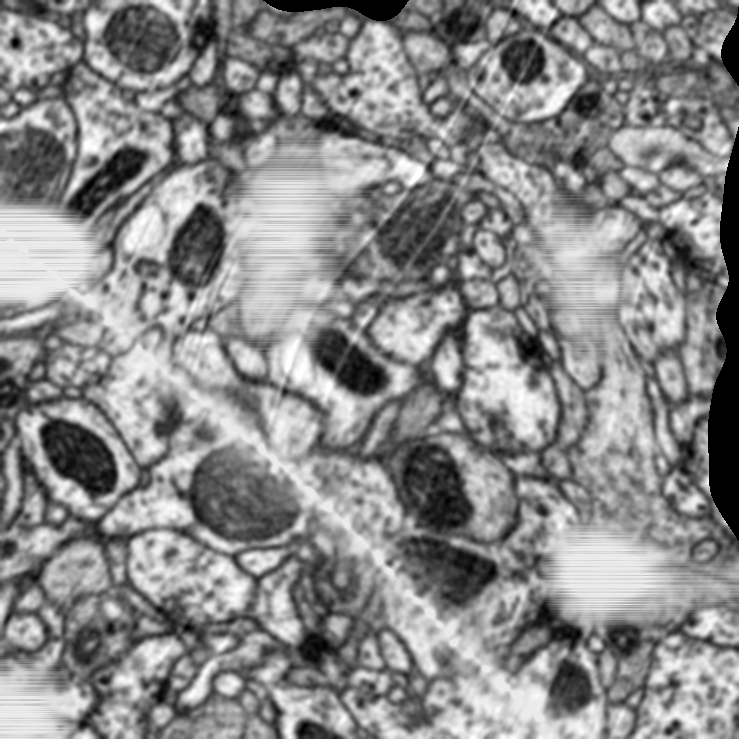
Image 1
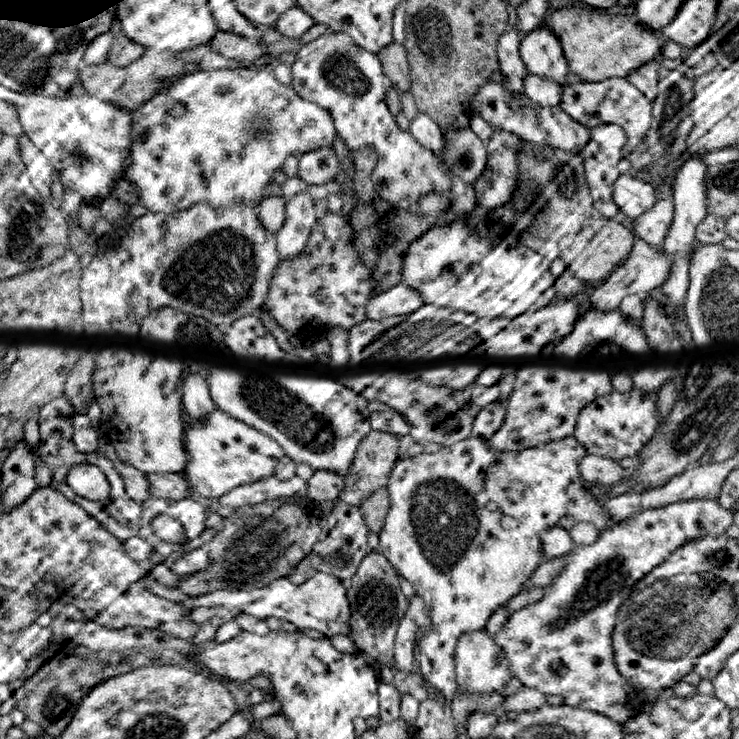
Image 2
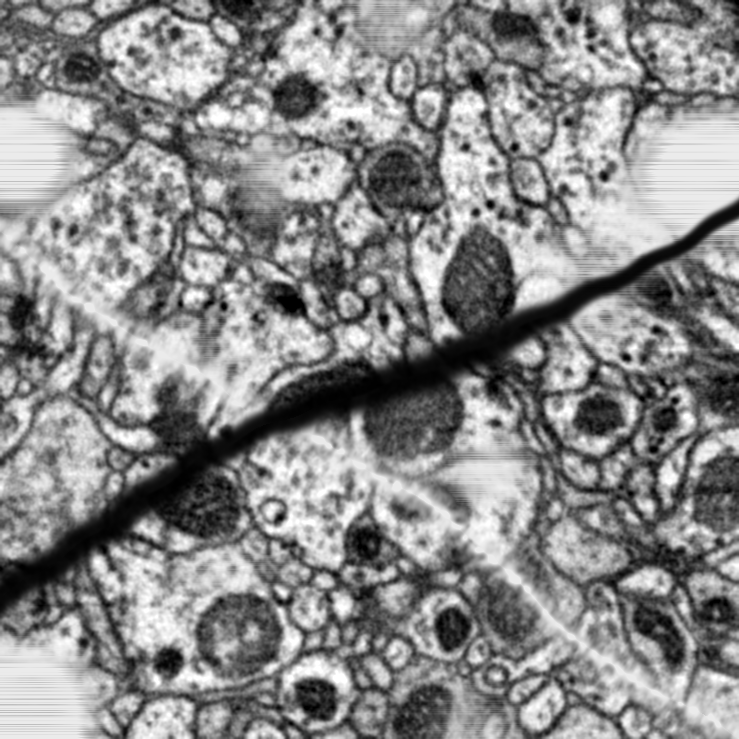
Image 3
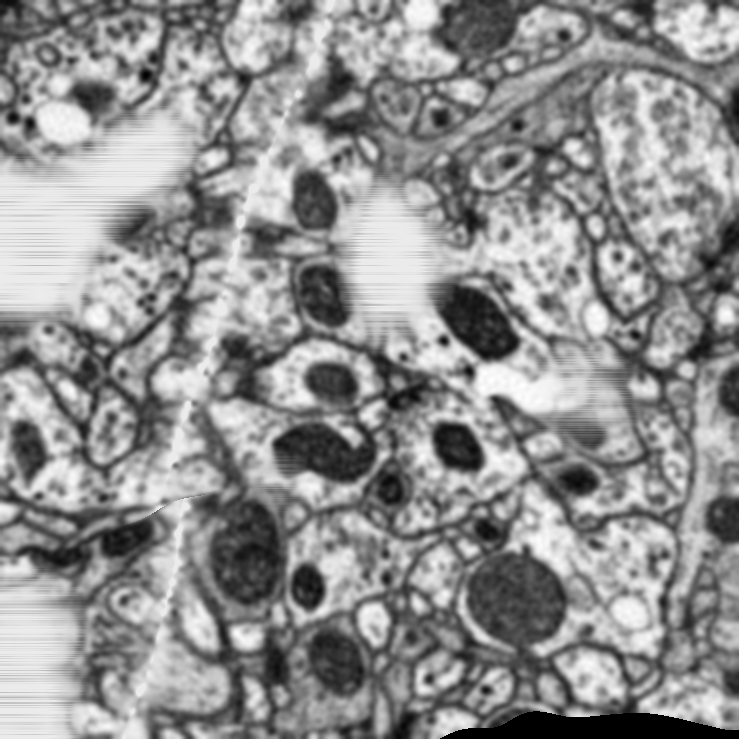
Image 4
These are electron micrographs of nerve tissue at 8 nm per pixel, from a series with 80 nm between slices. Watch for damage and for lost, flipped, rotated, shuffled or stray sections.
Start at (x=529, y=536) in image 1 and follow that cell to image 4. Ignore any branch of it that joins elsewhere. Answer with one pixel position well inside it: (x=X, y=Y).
(x=594, y=490)

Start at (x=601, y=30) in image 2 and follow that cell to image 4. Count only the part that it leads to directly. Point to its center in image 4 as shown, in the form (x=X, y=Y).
(x=173, y=678)

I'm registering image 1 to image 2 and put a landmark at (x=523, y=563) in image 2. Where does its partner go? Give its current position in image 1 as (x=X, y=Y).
(x=130, y=231)

